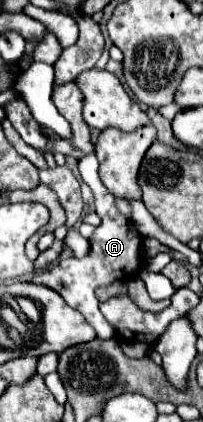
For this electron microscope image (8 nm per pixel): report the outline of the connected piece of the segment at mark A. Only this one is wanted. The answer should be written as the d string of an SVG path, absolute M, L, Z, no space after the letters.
M87 153L79 161L79 173L81 173L83 181L93 189L93 193L95 193L95 211L101 217L101 225L95 229L93 237L89 239L89 245L91 245L89 255L83 257L83 259L75 259L75 257L63 259L53 269L47 269L43 273L35 273L31 281L47 285L47 287L55 289L57 293L61 293L61 297L67 301L67 305L81 311L81 315L95 329L99 339L111 339L115 335L115 331L99 311L99 301L95 297L95 289L101 287L101 285L109 285L115 279L129 281L131 277L135 277L139 273L143 235L137 231L137 227L133 225L131 219L127 219L125 215L121 215L115 209L113 195L107 191L107 187L99 179L99 161L97 161L95 153Z

